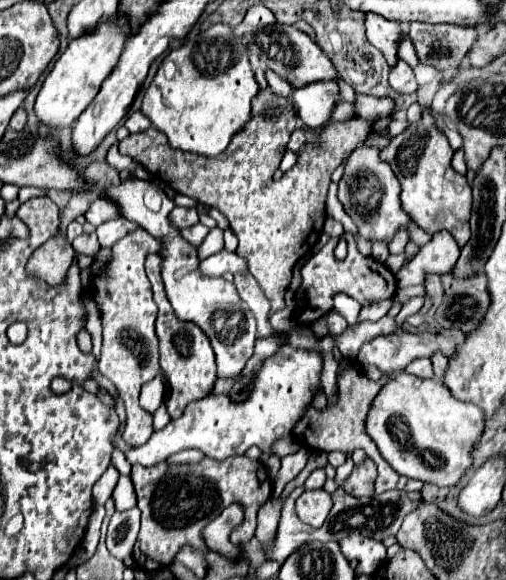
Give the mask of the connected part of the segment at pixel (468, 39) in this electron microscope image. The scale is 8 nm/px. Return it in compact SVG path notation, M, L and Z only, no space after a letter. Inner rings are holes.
M411 23L409 29L419 61L439 71L457 69L469 53L469 47L477 41L477 35L479 27L453 27L453 23Z

